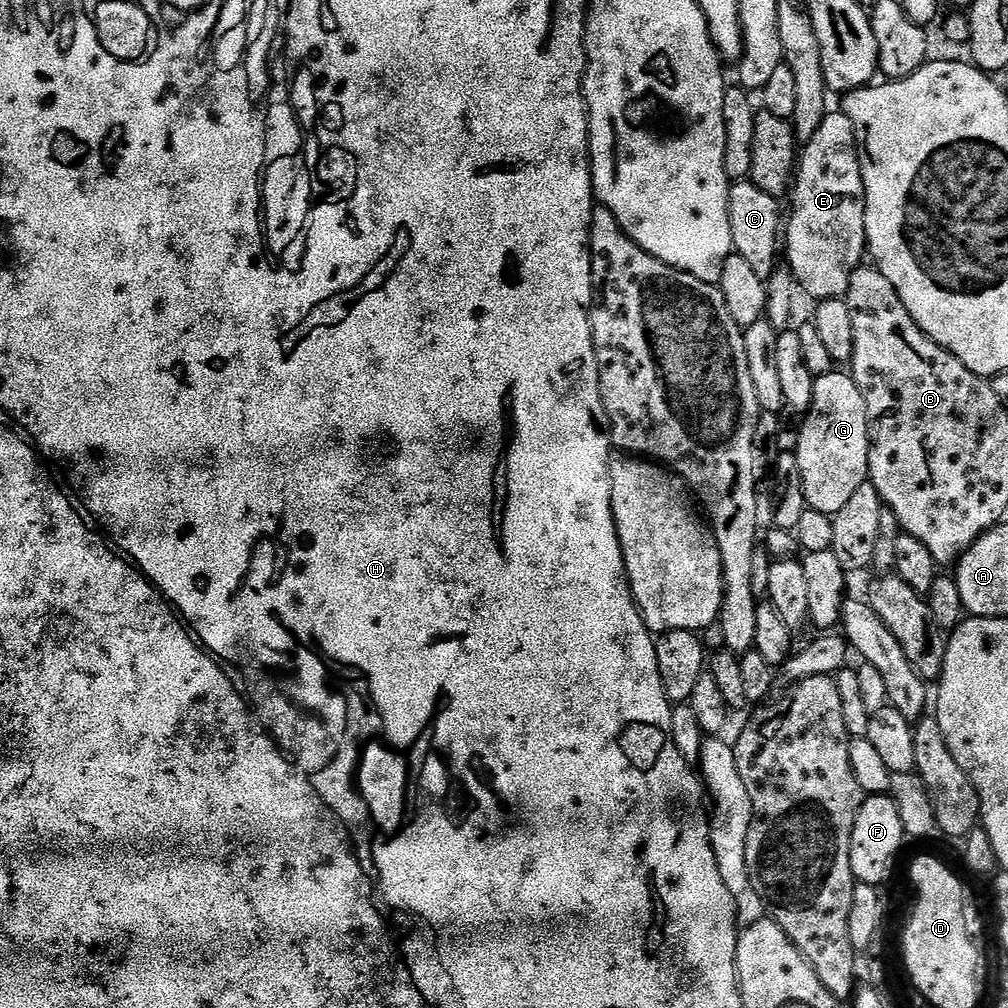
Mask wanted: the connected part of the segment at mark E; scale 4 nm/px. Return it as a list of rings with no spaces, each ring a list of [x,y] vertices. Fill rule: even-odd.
[[[842,110],[829,111],[825,116],[822,126],[818,126],[818,130],[814,130],[814,138],[810,138],[810,142],[803,145],[802,151],[798,156],[798,171],[794,177],[794,187],[790,192],[790,201],[792,200],[792,217],[786,220],[786,261],[787,267],[790,269],[801,293],[804,292],[808,296],[813,296],[813,301],[822,300],[839,300],[847,297],[848,283],[854,274],[854,270],[861,267],[862,261],[866,256],[866,214],[864,213],[864,179],[862,178],[862,170],[860,169],[860,155],[856,152],[856,139],[854,138],[854,126],[850,122],[850,118]]]

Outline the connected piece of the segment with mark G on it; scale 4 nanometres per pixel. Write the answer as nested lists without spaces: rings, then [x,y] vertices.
[[[833,370],[825,376],[815,377],[814,398],[803,420],[804,425],[799,425],[798,428],[800,437],[795,453],[804,487],[804,502],[807,507],[833,517],[838,510],[842,510],[842,506],[846,506],[846,501],[854,495],[854,490],[858,490],[858,486],[862,486],[868,480],[866,402],[847,371]]]

